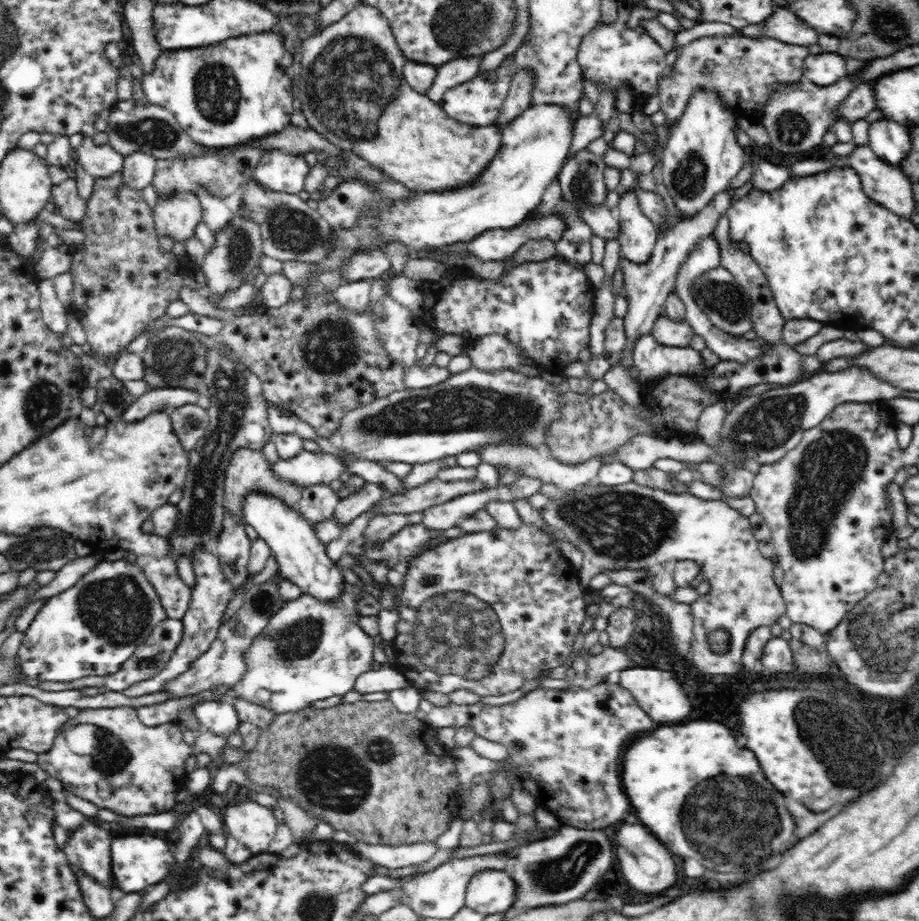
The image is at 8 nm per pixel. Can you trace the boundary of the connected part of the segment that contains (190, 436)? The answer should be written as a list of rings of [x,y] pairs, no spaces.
[[[186,404],[174,409],[169,414],[173,433],[178,437],[182,448],[191,451],[202,441],[206,427],[209,425],[209,414],[198,404]]]

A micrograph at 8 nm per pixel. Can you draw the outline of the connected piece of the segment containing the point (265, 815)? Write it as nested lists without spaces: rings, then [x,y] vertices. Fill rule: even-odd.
[[[251,800],[226,809],[223,821],[234,839],[253,854],[266,853],[278,828],[272,810]]]

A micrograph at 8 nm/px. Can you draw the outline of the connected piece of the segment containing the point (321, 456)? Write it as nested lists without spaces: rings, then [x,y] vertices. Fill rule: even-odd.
[[[304,451],[290,461],[279,460],[272,466],[280,479],[298,483],[302,488],[317,484],[337,485],[338,478],[347,472],[341,458],[324,451]]]

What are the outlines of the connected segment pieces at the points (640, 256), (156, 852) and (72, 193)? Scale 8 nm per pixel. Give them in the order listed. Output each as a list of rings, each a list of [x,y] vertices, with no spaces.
[[[634,189],[626,190],[619,198],[619,243],[622,258],[637,263],[646,262],[659,238],[659,229],[640,209]]]
[[[136,834],[123,835],[115,837],[111,843],[111,861],[113,886],[117,892],[129,893],[138,892],[139,890],[148,890],[153,884],[178,875],[178,870],[173,870],[172,862],[174,856],[170,852],[168,842],[152,836],[136,836]]]
[[[70,177],[60,184],[52,185],[49,200],[55,202],[62,216],[74,222],[80,222],[86,214],[85,200],[78,193],[75,179]]]

